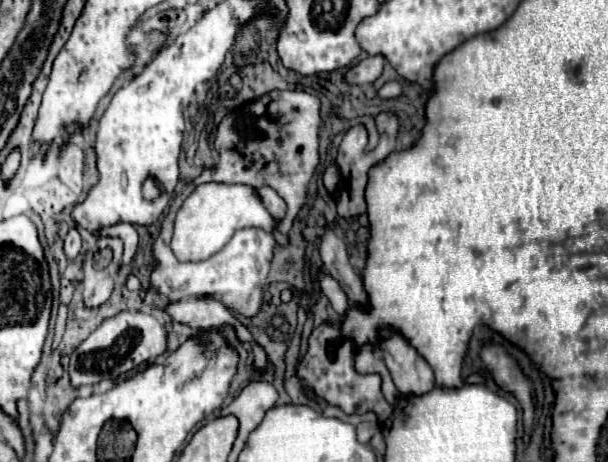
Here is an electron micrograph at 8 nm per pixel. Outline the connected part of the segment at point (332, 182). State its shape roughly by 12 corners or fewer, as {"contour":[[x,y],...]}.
{"contour":[[337,166],[327,168],[323,182],[329,194],[339,186]]}

